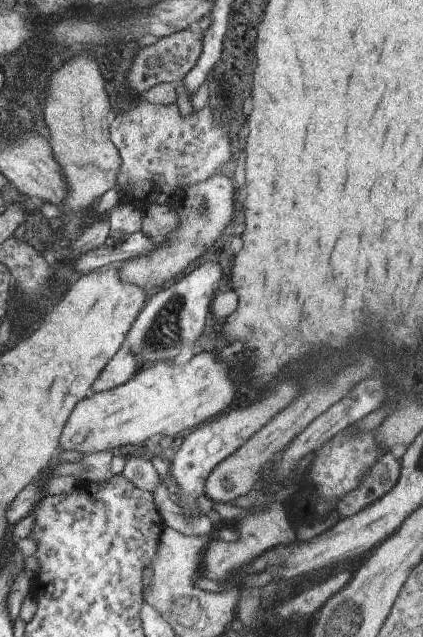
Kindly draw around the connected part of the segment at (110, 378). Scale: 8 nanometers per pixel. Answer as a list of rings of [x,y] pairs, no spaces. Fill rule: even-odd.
[[[130,346],[120,348],[96,376],[89,393],[96,394],[122,385],[137,372],[137,364]]]

